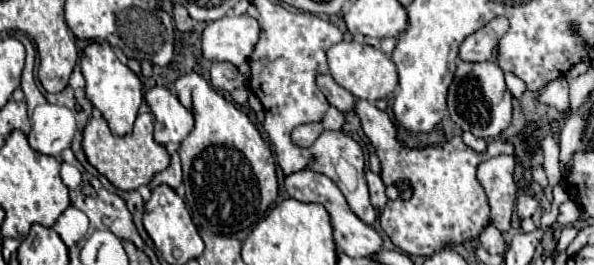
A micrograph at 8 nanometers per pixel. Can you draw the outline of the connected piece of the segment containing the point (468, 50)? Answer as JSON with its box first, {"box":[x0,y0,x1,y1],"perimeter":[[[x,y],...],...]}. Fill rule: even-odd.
{"box":[459,16,509,62],"perimeter":[[[499,16],[491,20],[487,26],[477,30],[477,34],[465,38],[459,48],[459,58],[465,62],[485,62],[495,60],[495,46],[509,30],[509,20]]]}

